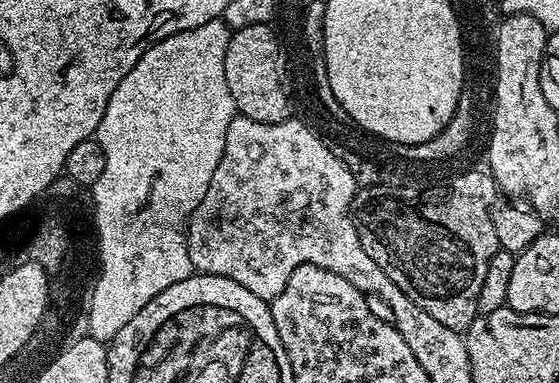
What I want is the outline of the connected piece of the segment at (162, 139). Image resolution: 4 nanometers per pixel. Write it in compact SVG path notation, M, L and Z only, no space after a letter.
M213 18L207 24L188 28L184 32L176 32L172 36L152 44L146 49L144 56L140 56L140 60L136 60L132 72L128 72L128 76L124 76L124 80L120 80L120 84L116 84L116 92L112 92L112 96L108 100L108 108L104 108L104 116L100 120L96 135L96 141L104 154L104 170L92 186L92 192L94 192L92 210L98 213L101 223L104 265L102 281L99 283L98 293L94 297L91 326L93 326L94 334L97 334L98 338L103 338L107 344L113 342L120 332L120 328L124 328L124 324L128 324L128 320L132 320L132 316L136 316L136 312L140 312L140 308L144 308L144 304L148 304L148 300L156 300L156 296L160 296L160 292L164 292L164 288L172 288L172 284L180 284L180 280L189 278L191 274L195 273L186 247L186 228L190 217L204 200L204 192L208 192L208 184L212 184L212 172L216 172L216 168L220 164L220 156L224 156L224 136L228 136L228 124L232 124L232 120L236 117L232 92L228 92L228 80L224 80L224 52L231 33L232 31L225 21L221 18Z

